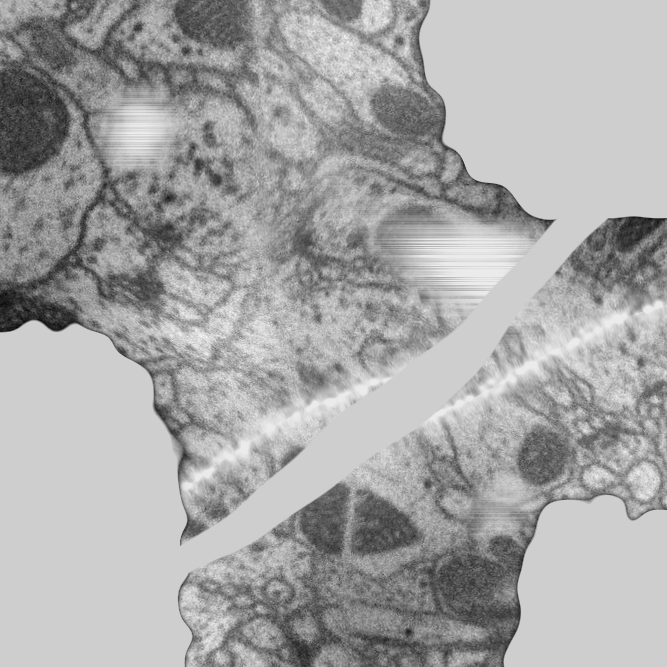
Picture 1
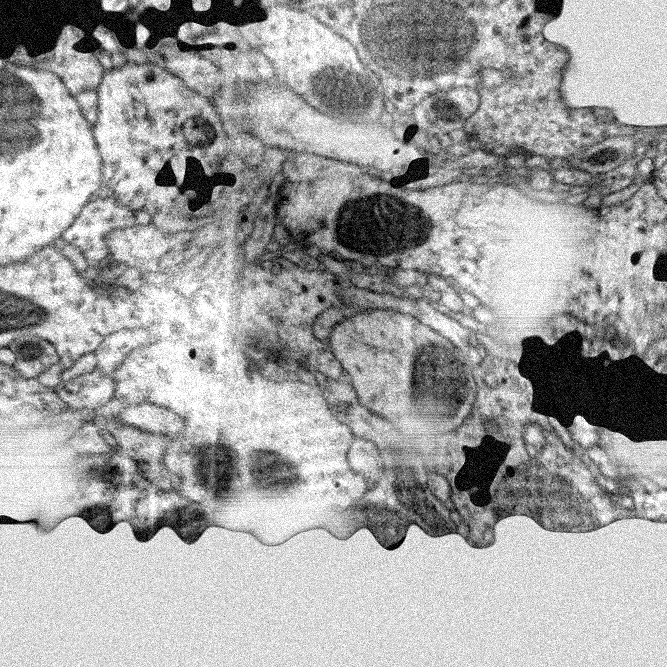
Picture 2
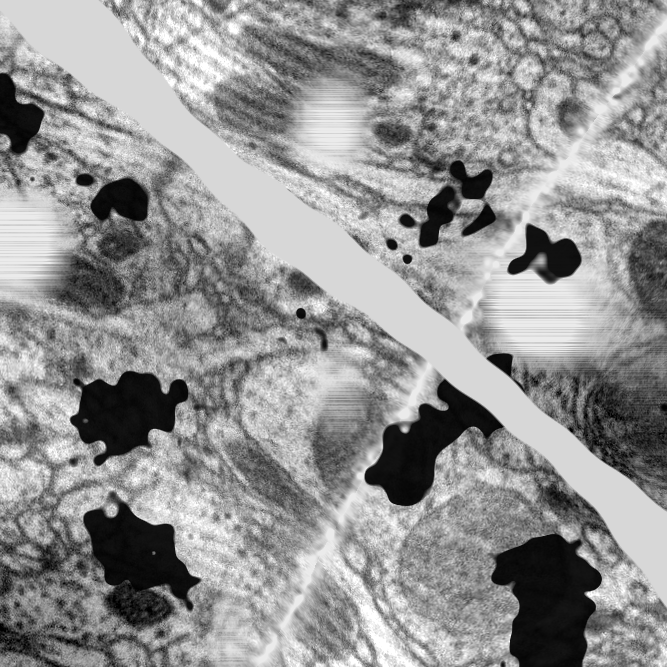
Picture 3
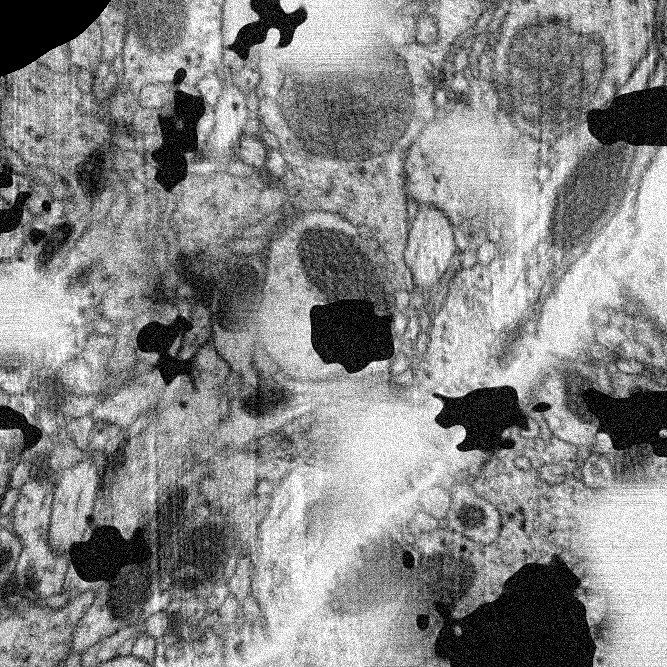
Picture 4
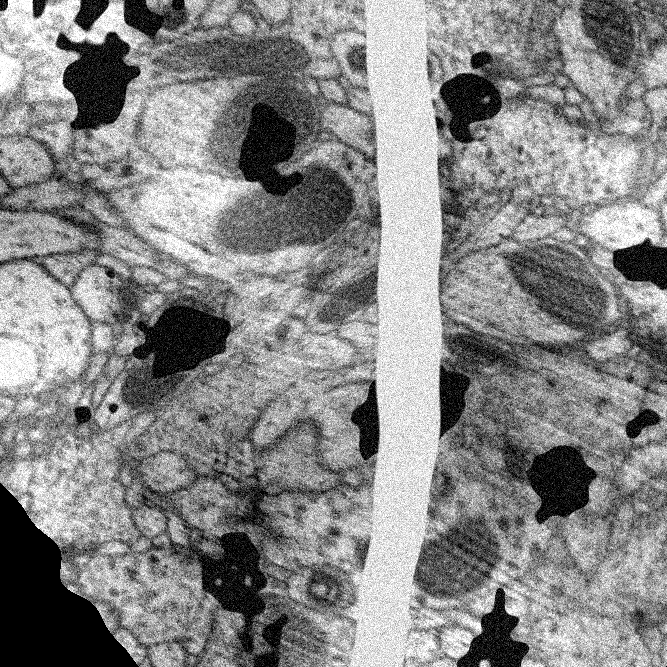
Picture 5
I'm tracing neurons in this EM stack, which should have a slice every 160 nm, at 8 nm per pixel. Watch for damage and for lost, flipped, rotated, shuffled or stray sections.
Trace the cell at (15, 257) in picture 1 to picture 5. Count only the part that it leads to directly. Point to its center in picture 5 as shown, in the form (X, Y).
(19, 329)

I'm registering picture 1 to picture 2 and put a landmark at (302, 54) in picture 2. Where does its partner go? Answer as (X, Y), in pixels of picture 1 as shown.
(348, 59)

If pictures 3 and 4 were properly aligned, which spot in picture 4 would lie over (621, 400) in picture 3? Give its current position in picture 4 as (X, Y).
(527, 107)

